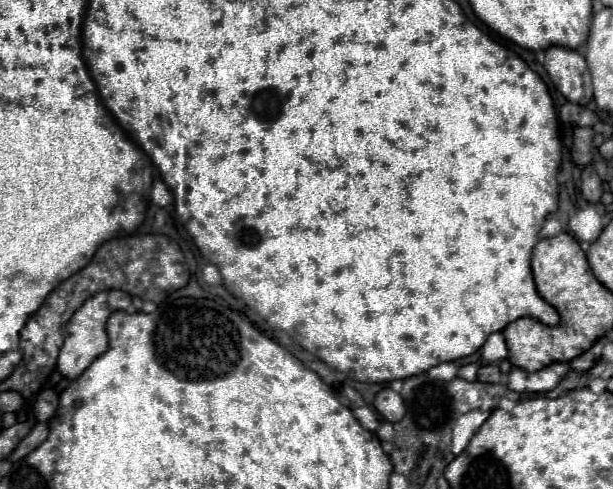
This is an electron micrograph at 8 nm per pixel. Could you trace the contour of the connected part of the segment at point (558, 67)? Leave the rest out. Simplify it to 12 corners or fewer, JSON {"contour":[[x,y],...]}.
{"contour":[[552,46],[544,68],[574,104],[592,100],[590,72],[576,50]]}

